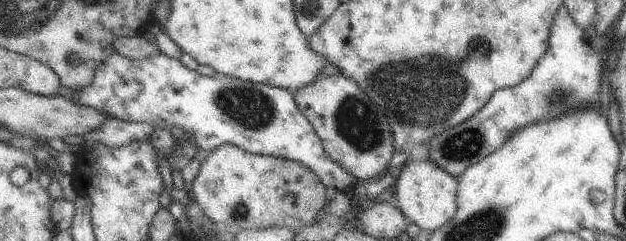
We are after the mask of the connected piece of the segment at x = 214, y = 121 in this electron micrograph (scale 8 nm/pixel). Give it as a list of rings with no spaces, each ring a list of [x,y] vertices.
[[[115,52],[99,65],[93,83],[78,91],[80,97],[77,103],[83,107],[95,107],[111,119],[115,117],[129,123],[148,123],[153,125],[153,129],[167,129],[169,133],[172,127],[176,127],[183,131],[187,138],[193,139],[197,147],[206,154],[230,143],[254,154],[273,155],[299,162],[316,173],[327,188],[333,187],[338,192],[351,193],[351,188],[358,182],[356,177],[327,155],[313,125],[299,111],[293,92],[285,88],[241,81],[219,74],[207,77],[197,70],[188,69],[181,60],[168,57],[162,52],[139,60],[123,57]]]

